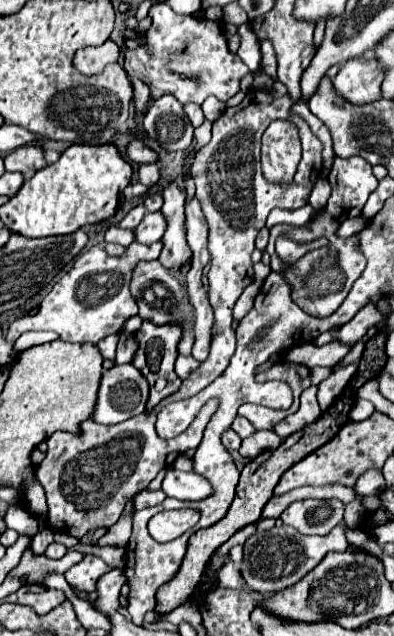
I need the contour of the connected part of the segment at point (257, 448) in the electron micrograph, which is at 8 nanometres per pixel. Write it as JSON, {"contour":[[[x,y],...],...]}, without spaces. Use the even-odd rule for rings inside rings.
{"contour":[[[256,431],[250,437],[246,437],[240,445],[240,455],[254,459],[264,451],[274,451],[280,445],[280,437],[274,431]]]}

